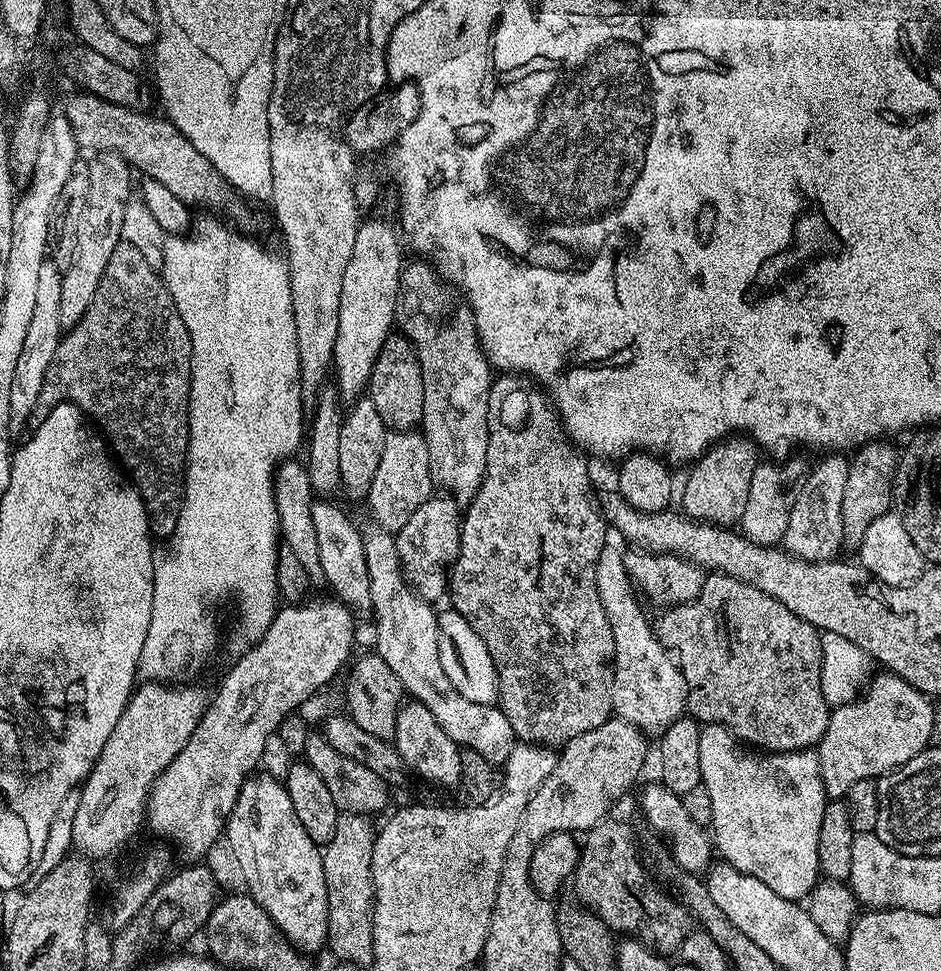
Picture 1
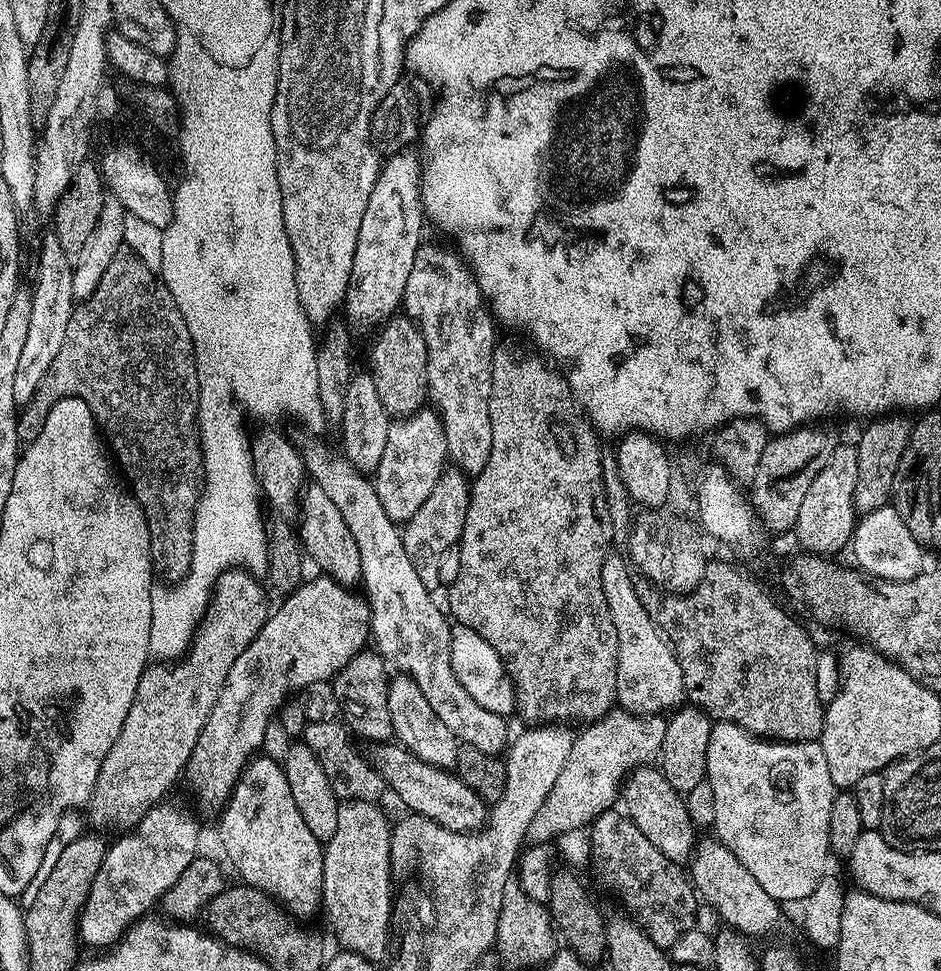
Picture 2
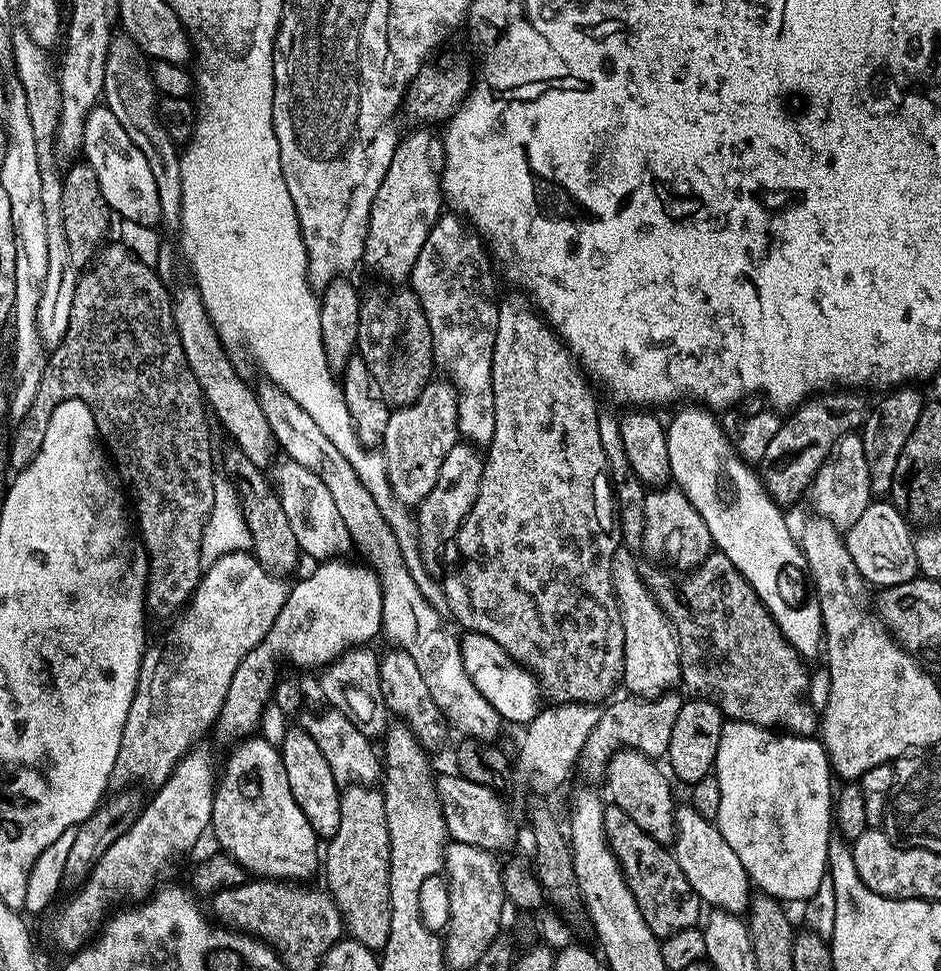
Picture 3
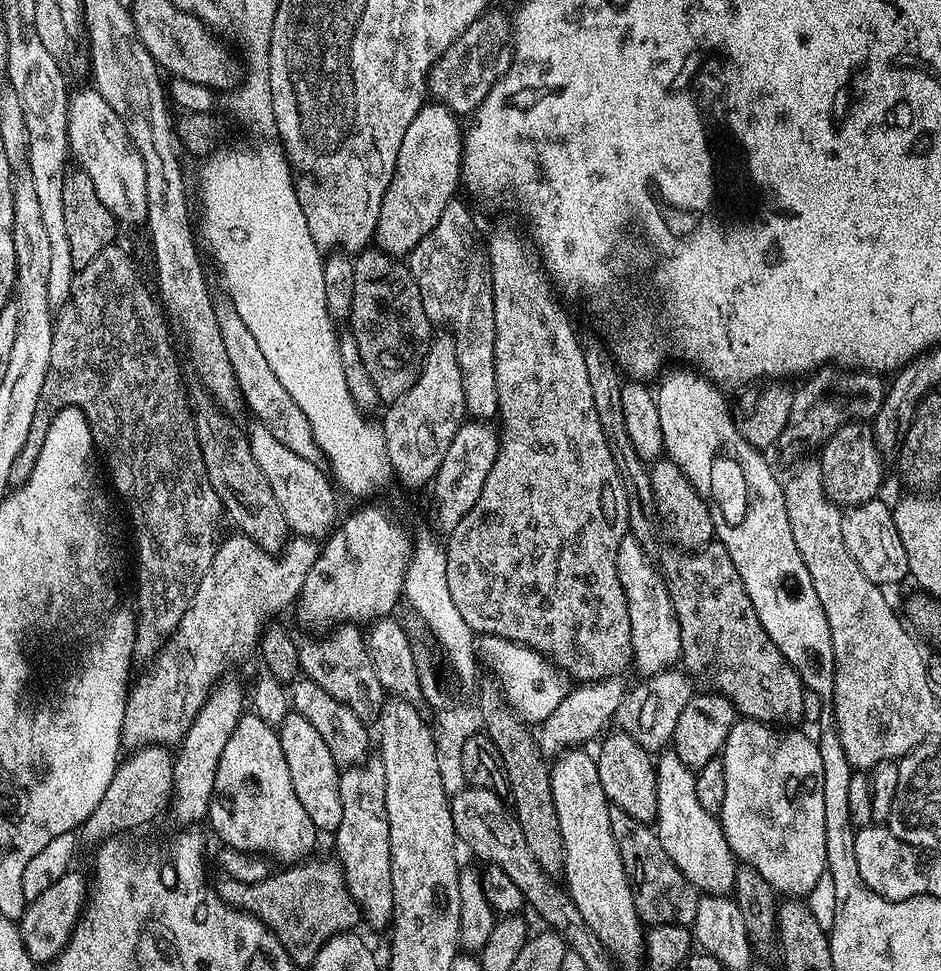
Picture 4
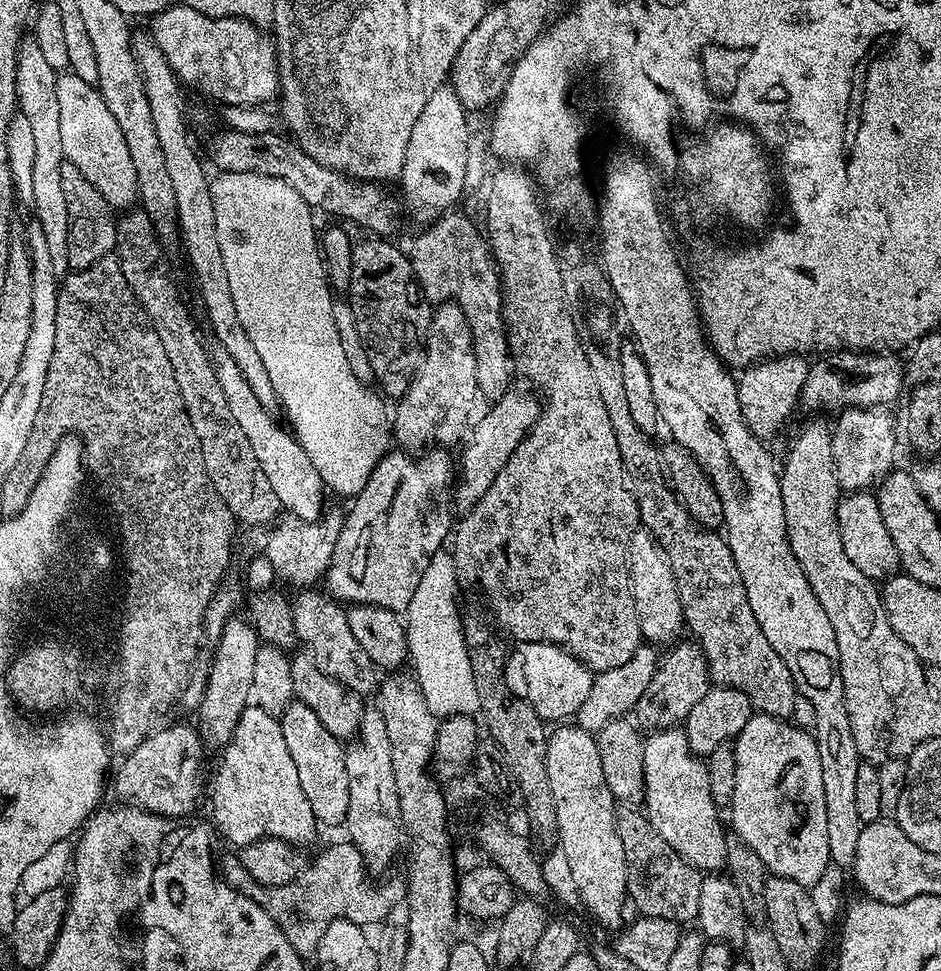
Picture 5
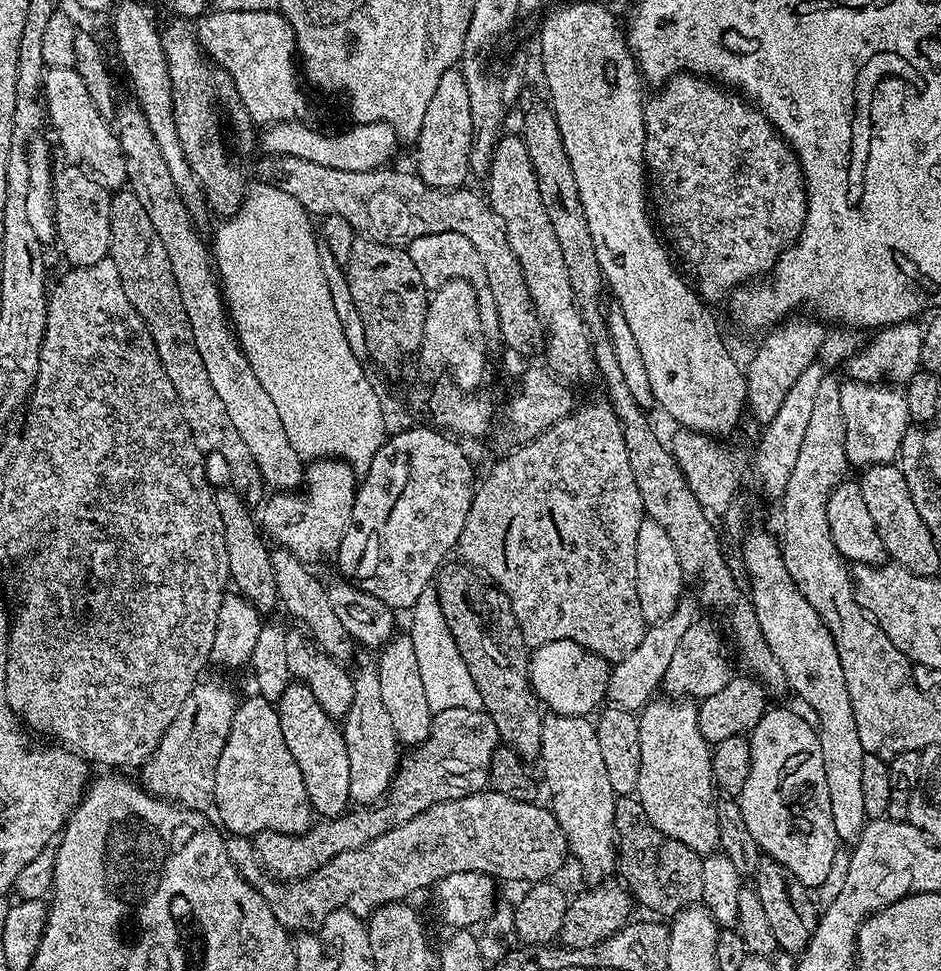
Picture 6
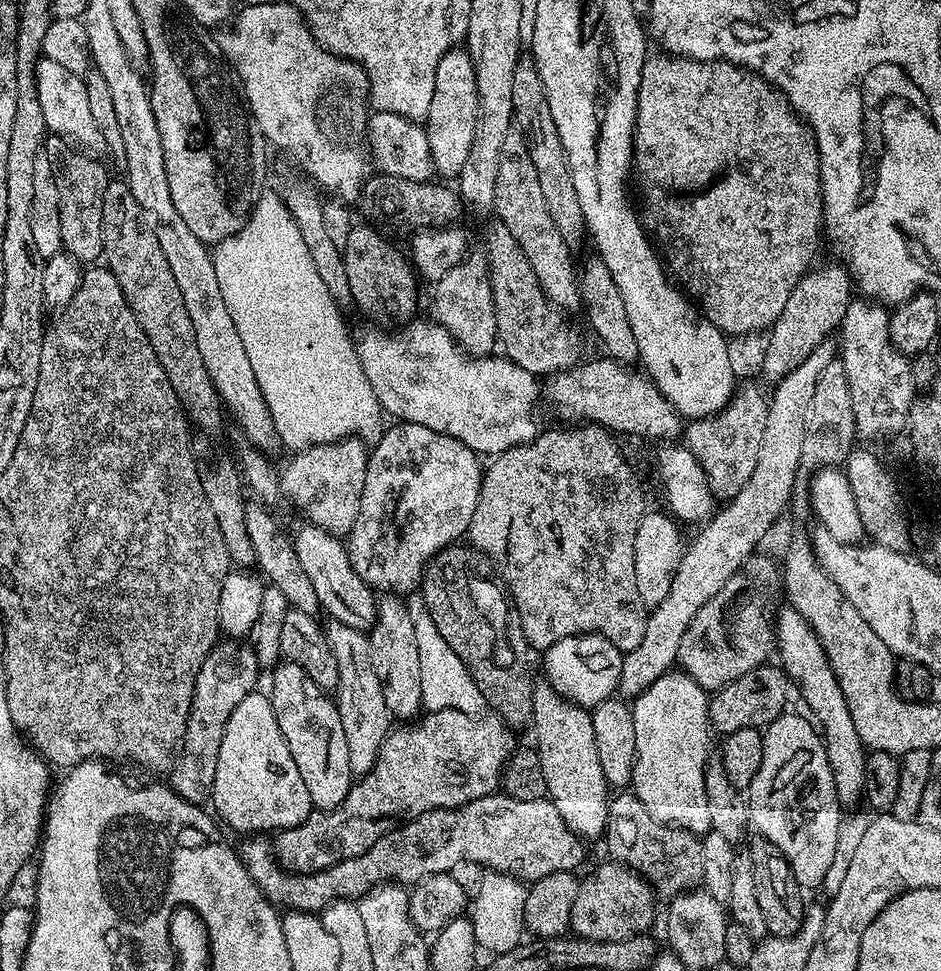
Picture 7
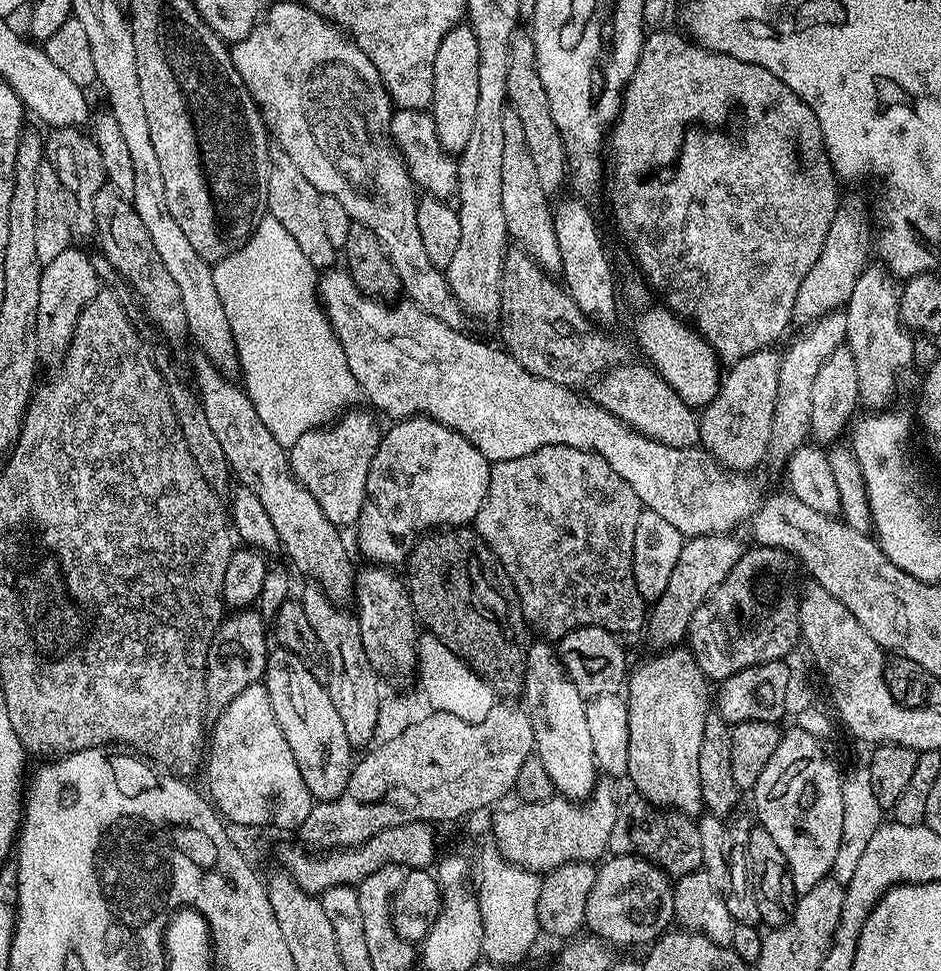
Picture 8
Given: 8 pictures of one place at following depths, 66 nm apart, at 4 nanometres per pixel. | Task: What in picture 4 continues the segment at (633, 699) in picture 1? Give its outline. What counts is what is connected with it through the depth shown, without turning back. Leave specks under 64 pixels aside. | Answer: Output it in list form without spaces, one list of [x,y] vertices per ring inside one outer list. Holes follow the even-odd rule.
[[[630,534],[624,536],[622,542],[618,542],[616,569],[618,582],[622,582],[622,590],[626,594],[626,606],[630,610],[630,642],[634,668],[649,677],[655,672],[669,671],[675,665],[672,663],[681,659],[682,638],[664,577],[660,575],[660,569],[654,563],[653,557],[644,553],[644,547],[641,541]]]

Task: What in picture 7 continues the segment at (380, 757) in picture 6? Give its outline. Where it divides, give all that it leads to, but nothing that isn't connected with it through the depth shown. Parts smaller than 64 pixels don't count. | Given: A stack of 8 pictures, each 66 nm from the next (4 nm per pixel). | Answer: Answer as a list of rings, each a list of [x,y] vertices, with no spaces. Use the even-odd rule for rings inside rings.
[[[329,619],[324,628],[334,662],[338,662],[338,686],[334,689],[336,709],[342,718],[342,730],[346,730],[346,746],[350,750],[350,766],[353,777],[359,778],[374,766],[380,747],[390,731],[390,713],[386,698],[382,698],[382,686],[370,662],[370,642],[365,633],[354,630],[342,622]]]

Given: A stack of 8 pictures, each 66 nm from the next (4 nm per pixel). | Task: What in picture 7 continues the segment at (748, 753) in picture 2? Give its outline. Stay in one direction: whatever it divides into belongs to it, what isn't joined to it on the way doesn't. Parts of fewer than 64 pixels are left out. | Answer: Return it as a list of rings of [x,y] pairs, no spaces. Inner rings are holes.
[[[792,710],[774,718],[762,735],[762,766],[758,766],[758,774],[754,774],[754,782],[746,790],[748,819],[751,827],[765,840],[774,842],[788,859],[801,889],[819,889],[830,862],[834,862],[842,823],[842,805],[834,790],[834,774],[830,774],[823,739],[810,722]]]

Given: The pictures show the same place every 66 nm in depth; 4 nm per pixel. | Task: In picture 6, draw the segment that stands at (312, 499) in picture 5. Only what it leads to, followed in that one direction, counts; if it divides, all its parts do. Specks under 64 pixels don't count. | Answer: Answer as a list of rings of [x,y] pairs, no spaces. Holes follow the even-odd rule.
[[[129,102],[125,108],[124,105],[117,107],[114,129],[120,137],[121,148],[125,154],[127,183],[149,211],[150,219],[166,246],[174,279],[178,282],[182,303],[190,326],[193,327],[195,345],[198,346],[211,383],[226,406],[232,425],[242,434],[242,439],[254,456],[261,477],[269,489],[276,492],[299,489],[304,483],[306,471],[305,461],[300,461],[302,453],[290,446],[290,438],[286,434],[286,426],[282,426],[282,418],[278,418],[274,398],[270,398],[262,382],[258,382],[258,374],[254,374],[254,366],[250,366],[248,353],[240,347],[240,342],[236,339],[209,249],[207,252],[203,240],[196,233],[199,232],[197,225],[193,224],[186,206],[176,195],[174,178],[170,178],[170,166],[166,166],[166,161],[162,158],[162,150],[158,148],[158,142],[154,140],[154,133],[150,130],[150,122],[146,122],[146,114],[142,114],[139,104]]]

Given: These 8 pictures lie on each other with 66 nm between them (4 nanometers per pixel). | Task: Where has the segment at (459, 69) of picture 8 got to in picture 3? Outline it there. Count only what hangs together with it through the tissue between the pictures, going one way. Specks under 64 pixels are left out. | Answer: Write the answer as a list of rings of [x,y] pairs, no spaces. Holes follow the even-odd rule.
[[[417,127],[397,143],[386,178],[382,178],[382,186],[374,194],[374,206],[370,206],[363,263],[369,264],[384,282],[404,282],[411,277],[414,262],[418,262],[430,230],[442,215],[442,140],[437,133],[435,136],[428,131],[432,130]]]

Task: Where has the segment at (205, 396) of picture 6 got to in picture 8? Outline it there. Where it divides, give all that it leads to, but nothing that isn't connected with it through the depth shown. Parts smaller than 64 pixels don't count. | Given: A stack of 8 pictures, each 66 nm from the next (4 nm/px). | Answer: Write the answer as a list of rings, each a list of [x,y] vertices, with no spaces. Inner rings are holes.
[[[105,181],[102,189],[98,190],[97,197],[94,198],[94,216],[96,240],[100,242],[99,251],[109,258],[110,264],[122,274],[135,297],[138,300],[140,298],[142,308],[149,320],[158,331],[162,332],[169,345],[180,344],[184,340],[186,342],[189,335],[182,294],[175,279],[163,265],[162,258],[159,257],[158,250],[155,249],[154,242],[151,241],[142,218],[134,210],[131,200],[124,198],[115,189],[113,183]]]

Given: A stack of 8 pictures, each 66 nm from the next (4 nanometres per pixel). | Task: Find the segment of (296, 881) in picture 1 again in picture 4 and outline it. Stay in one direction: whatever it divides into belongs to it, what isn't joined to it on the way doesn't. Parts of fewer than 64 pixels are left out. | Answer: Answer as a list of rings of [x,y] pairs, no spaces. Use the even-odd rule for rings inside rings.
[[[255,714],[241,716],[226,742],[226,750],[222,750],[218,758],[206,820],[212,823],[213,830],[224,839],[227,847],[243,852],[259,852],[273,861],[281,860],[284,866],[307,861],[313,855],[312,847],[316,844],[318,833],[314,822],[310,822],[310,814],[306,814],[302,802],[298,802],[298,794],[294,794],[294,782],[290,782],[290,766],[286,766],[286,754],[282,754],[279,731],[273,725],[262,722],[262,718]]]

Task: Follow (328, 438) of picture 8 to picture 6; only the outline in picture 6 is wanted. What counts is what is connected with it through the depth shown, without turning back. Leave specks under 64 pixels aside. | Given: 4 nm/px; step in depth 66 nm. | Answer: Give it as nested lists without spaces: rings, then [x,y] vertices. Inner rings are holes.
[[[316,458],[311,463],[304,473],[302,492],[305,492],[305,496],[276,492],[269,495],[258,508],[259,527],[269,537],[272,535],[277,545],[305,562],[320,560],[323,556],[331,557],[338,551],[342,534],[352,521],[352,507],[358,487],[357,473],[344,459]]]

